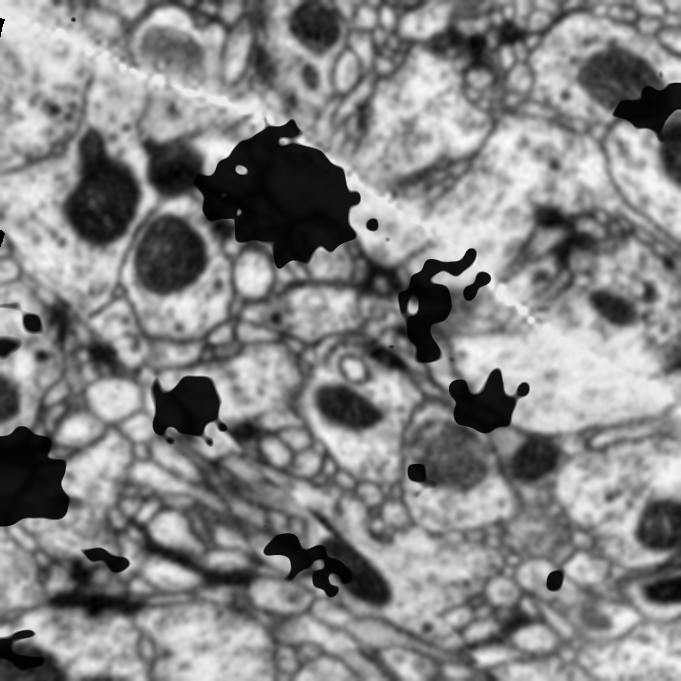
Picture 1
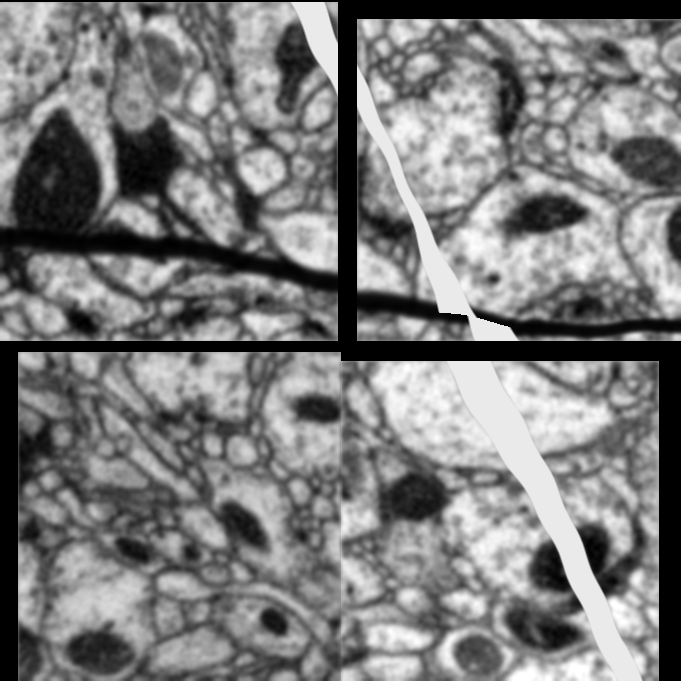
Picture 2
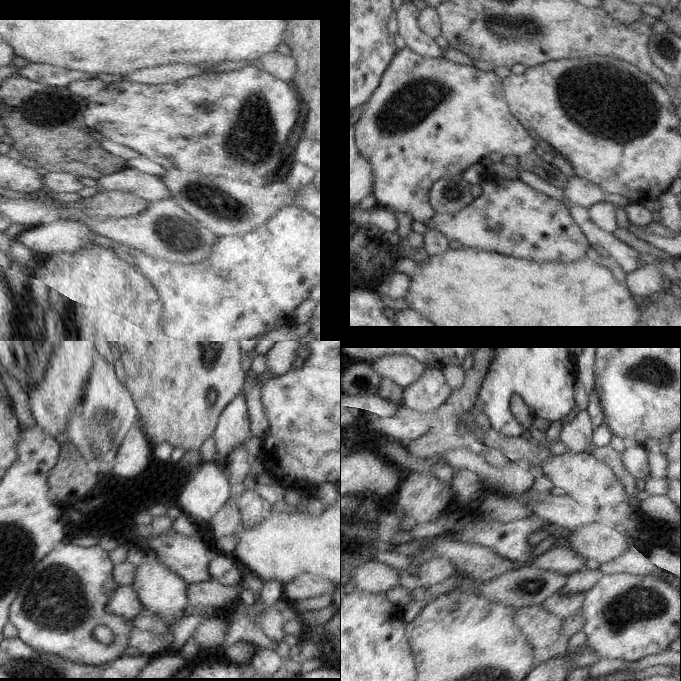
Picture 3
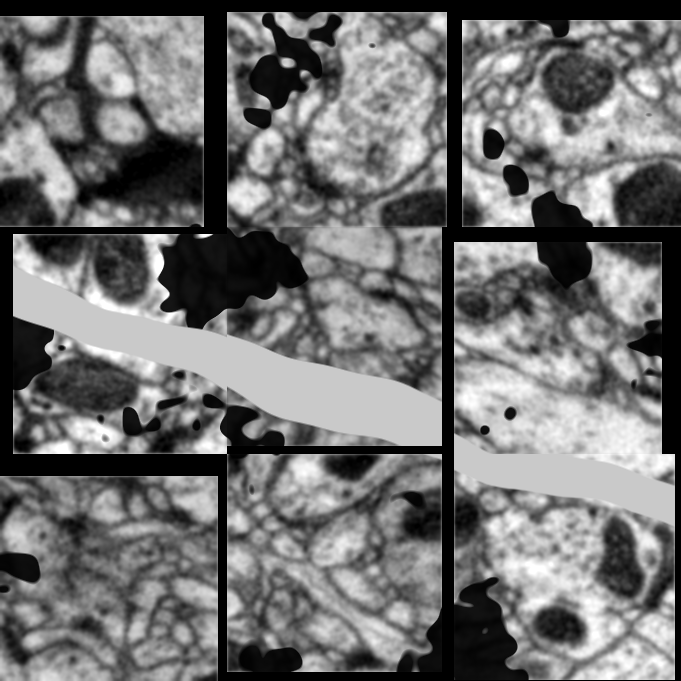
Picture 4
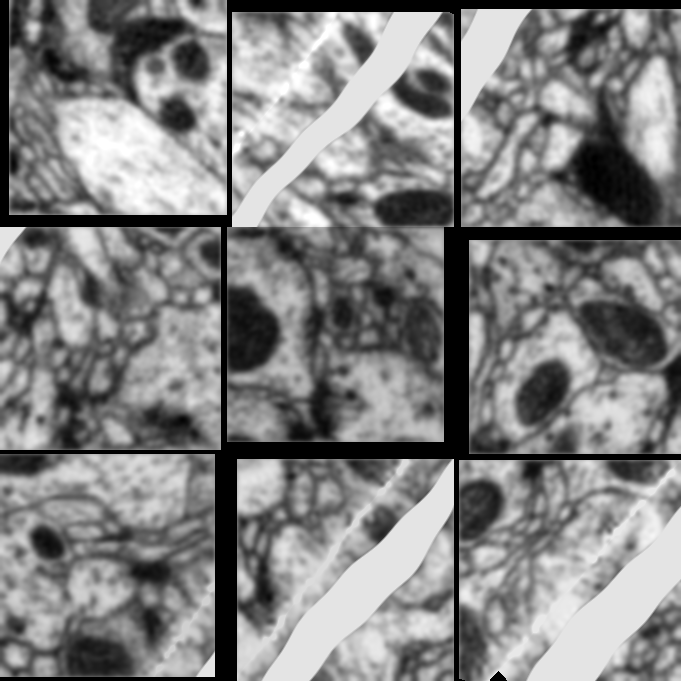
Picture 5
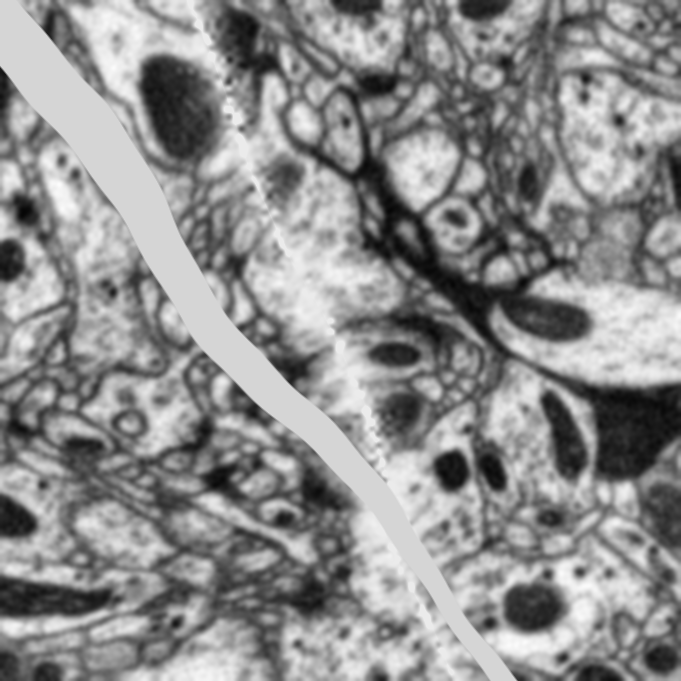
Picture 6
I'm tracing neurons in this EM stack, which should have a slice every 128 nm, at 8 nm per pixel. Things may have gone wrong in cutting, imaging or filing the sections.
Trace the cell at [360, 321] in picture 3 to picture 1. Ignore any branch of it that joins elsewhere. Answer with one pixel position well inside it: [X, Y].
[361, 427]

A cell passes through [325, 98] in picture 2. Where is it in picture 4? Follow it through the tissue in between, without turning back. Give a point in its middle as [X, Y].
[269, 146]

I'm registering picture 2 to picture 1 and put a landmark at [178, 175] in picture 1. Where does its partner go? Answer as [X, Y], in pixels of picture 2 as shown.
[139, 182]

